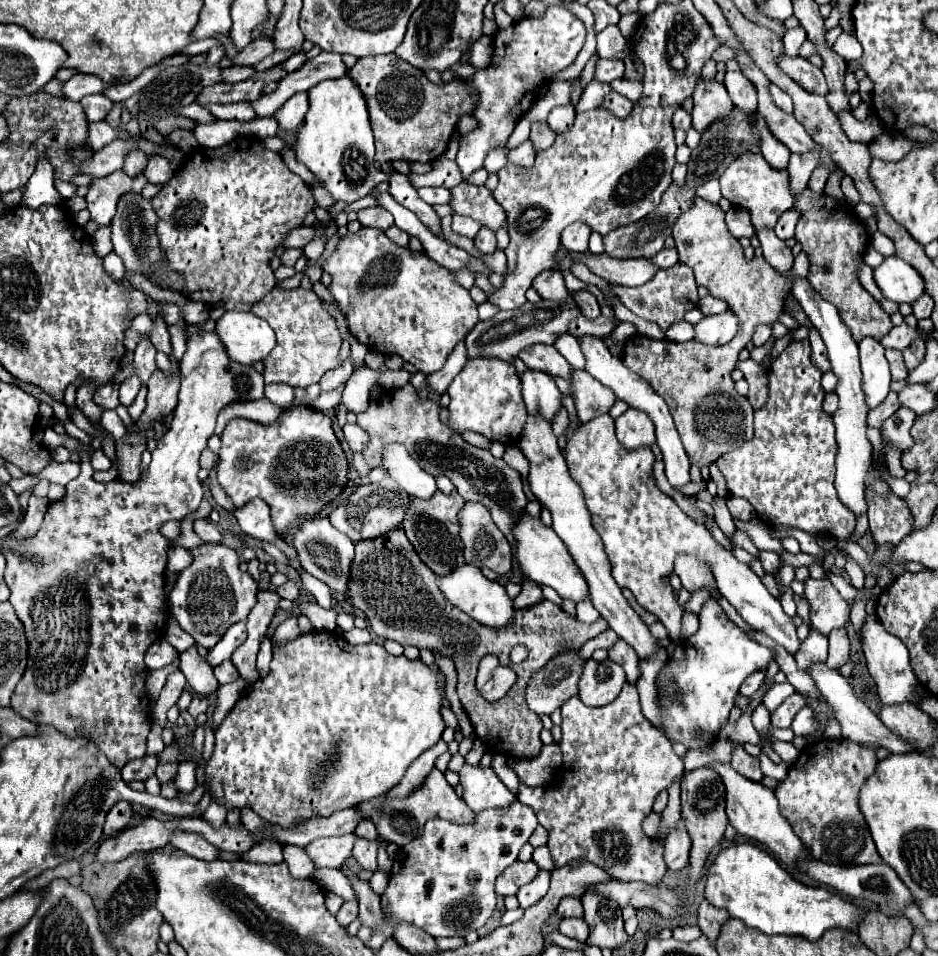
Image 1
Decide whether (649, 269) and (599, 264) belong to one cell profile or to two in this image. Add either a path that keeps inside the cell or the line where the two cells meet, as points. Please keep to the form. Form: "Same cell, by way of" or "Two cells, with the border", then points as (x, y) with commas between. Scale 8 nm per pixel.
Same cell, by way of (624, 271)

